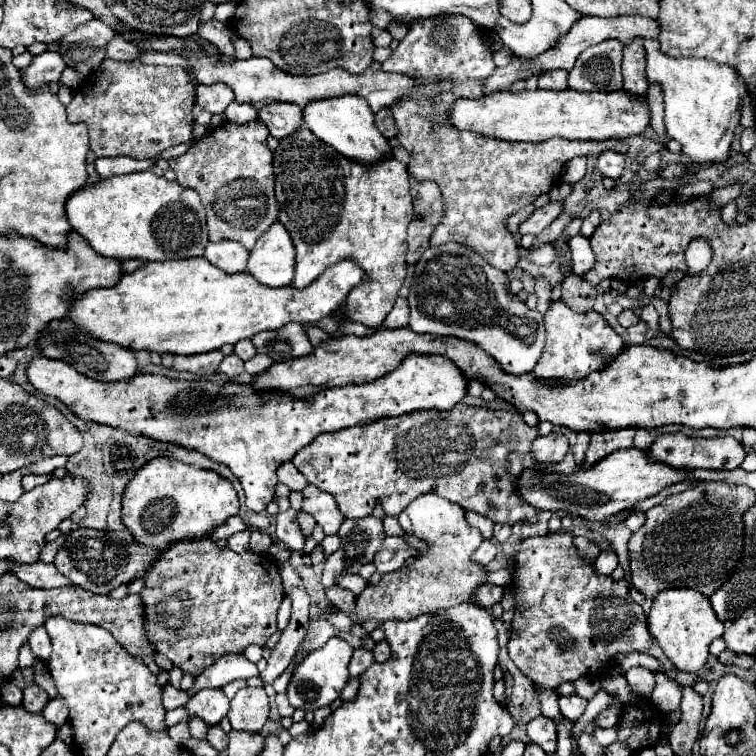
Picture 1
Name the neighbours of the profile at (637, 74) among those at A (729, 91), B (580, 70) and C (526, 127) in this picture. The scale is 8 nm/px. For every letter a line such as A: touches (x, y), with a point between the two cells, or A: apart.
A: touches (645, 60)
B: touches (620, 66)
C: touches (633, 93)

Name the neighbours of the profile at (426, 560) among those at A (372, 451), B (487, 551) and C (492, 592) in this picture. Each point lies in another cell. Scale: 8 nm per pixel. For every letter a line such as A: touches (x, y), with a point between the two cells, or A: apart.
A: touches (439, 496)
B: touches (473, 553)
C: touches (475, 589)

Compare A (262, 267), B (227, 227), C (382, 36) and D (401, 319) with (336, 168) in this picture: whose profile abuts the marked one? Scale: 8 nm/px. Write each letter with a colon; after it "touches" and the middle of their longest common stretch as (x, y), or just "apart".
A: touches (293, 246)
B: touches (274, 186)
C: apart
D: touches (389, 311)

